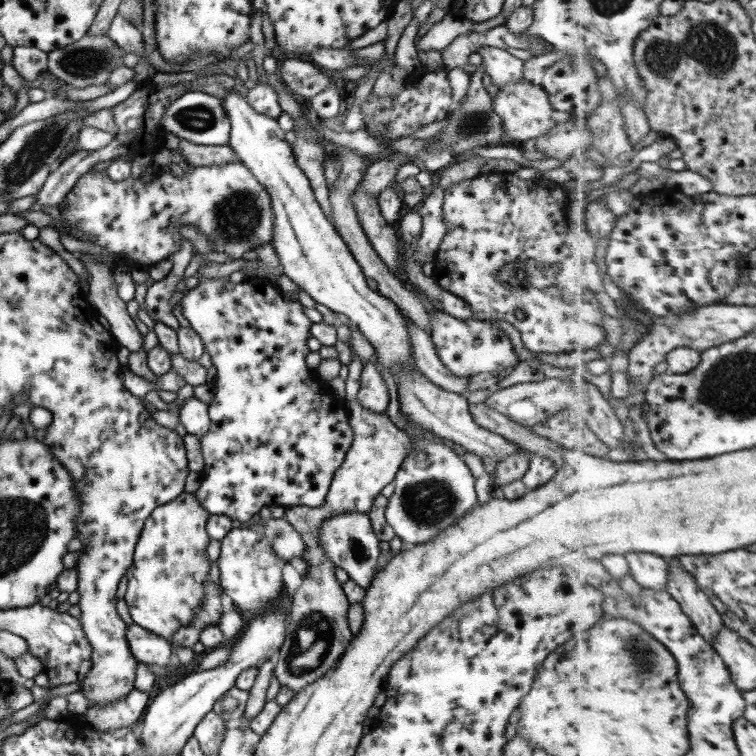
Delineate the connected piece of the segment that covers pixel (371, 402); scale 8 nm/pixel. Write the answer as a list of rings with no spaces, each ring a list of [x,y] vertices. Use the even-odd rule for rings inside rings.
[[[367,362],[363,367],[357,400],[364,408],[380,414],[388,408],[388,386],[371,362]]]

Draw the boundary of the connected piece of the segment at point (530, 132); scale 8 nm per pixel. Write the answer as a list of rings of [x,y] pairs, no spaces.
[[[514,81],[498,89],[493,98],[497,115],[503,120],[504,133],[500,145],[527,145],[541,134],[548,134],[555,126],[558,112],[553,109],[548,93],[541,85],[530,81]]]

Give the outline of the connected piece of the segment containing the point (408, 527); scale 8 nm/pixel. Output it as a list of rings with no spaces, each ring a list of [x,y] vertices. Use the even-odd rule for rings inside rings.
[[[411,434],[409,437],[413,442],[413,450],[406,455],[394,477],[396,487],[389,497],[385,518],[394,529],[396,537],[410,544],[422,544],[479,505],[474,489],[476,479],[462,456],[451,447],[443,443],[415,439]],[[421,450],[428,453],[428,465],[425,469],[416,466],[416,455]]]

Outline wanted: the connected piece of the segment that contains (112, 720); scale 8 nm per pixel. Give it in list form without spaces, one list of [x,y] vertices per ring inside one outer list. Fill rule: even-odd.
[[[134,688],[130,694],[116,702],[111,702],[104,707],[88,708],[84,719],[100,733],[108,733],[108,730],[124,727],[132,728],[142,719],[147,710],[148,702],[150,702],[148,692]]]

